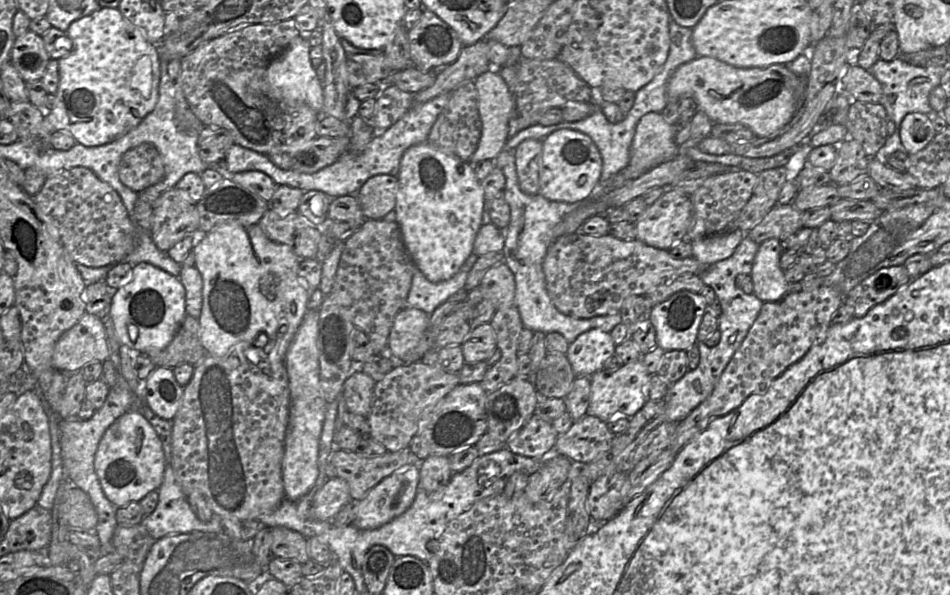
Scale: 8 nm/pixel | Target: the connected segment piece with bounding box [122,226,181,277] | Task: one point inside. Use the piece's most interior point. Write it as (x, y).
(145, 250)

